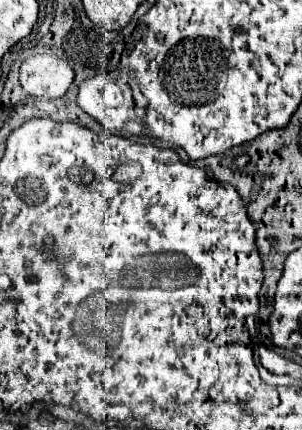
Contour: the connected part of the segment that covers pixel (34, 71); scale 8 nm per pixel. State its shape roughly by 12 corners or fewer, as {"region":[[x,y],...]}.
{"region":[[36,55],[20,65],[22,89],[62,97],[74,81],[66,61]]}

